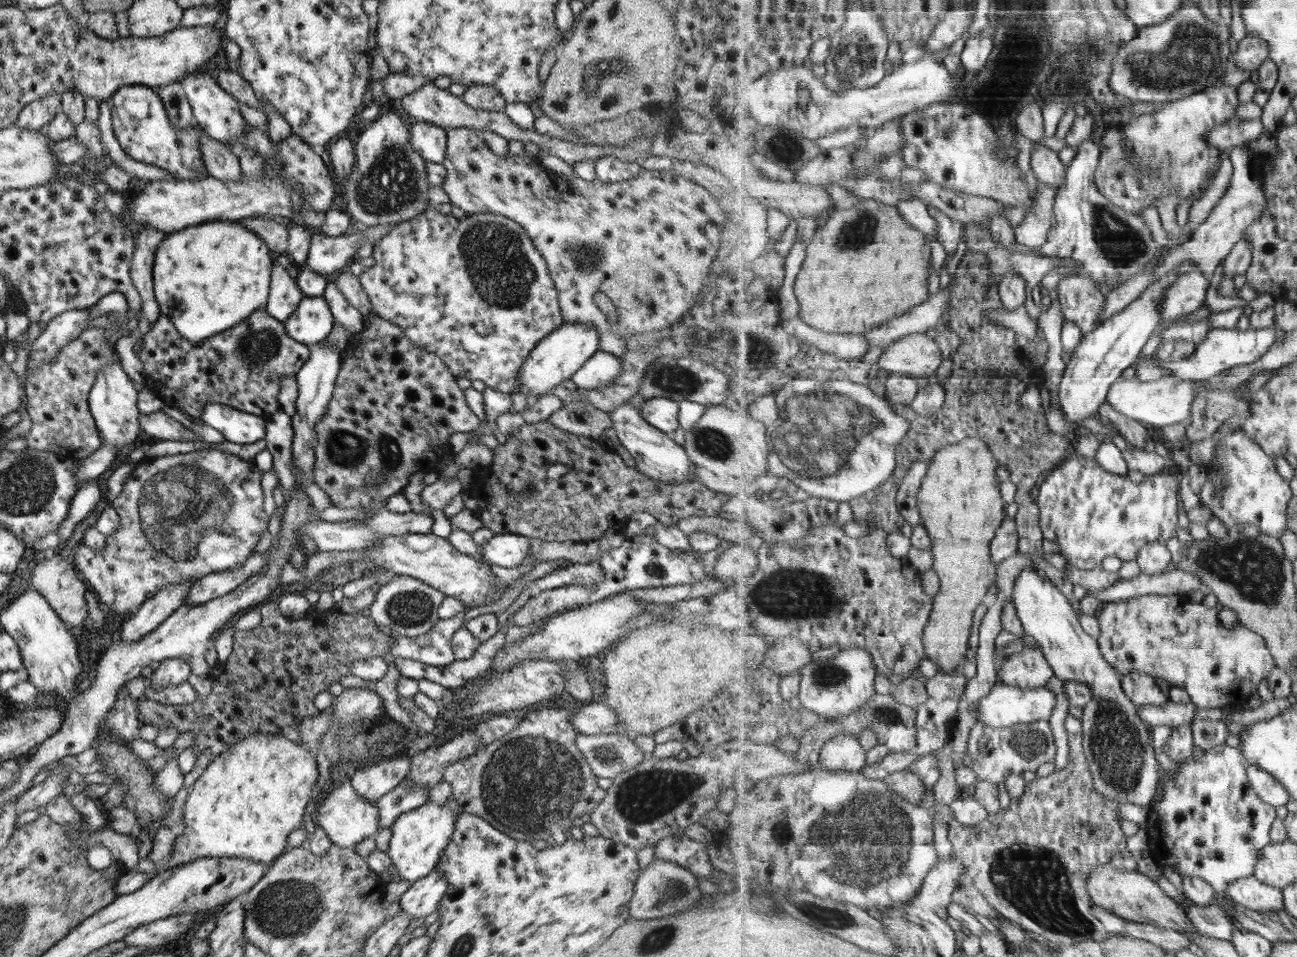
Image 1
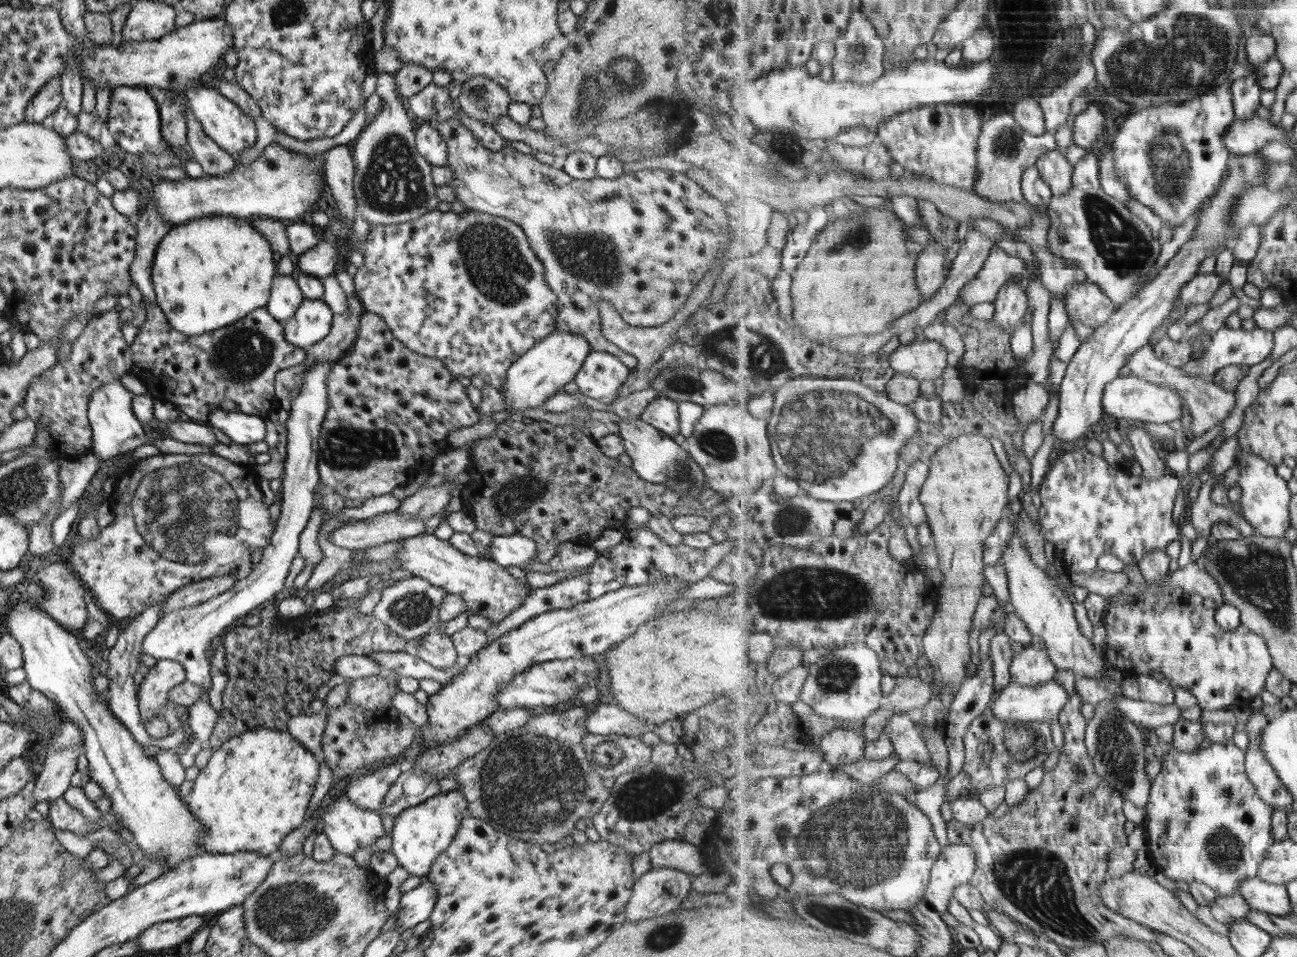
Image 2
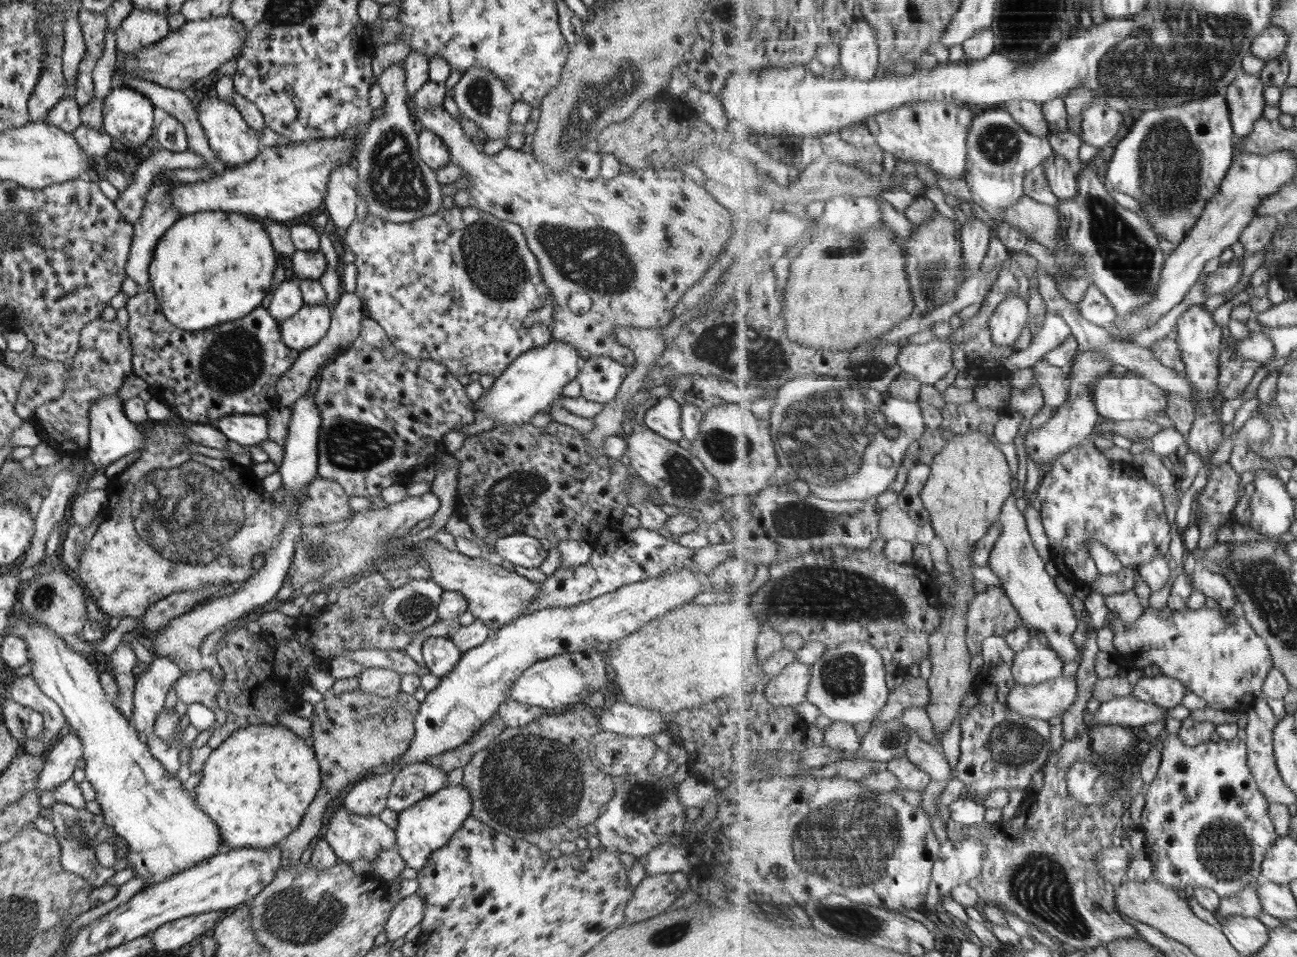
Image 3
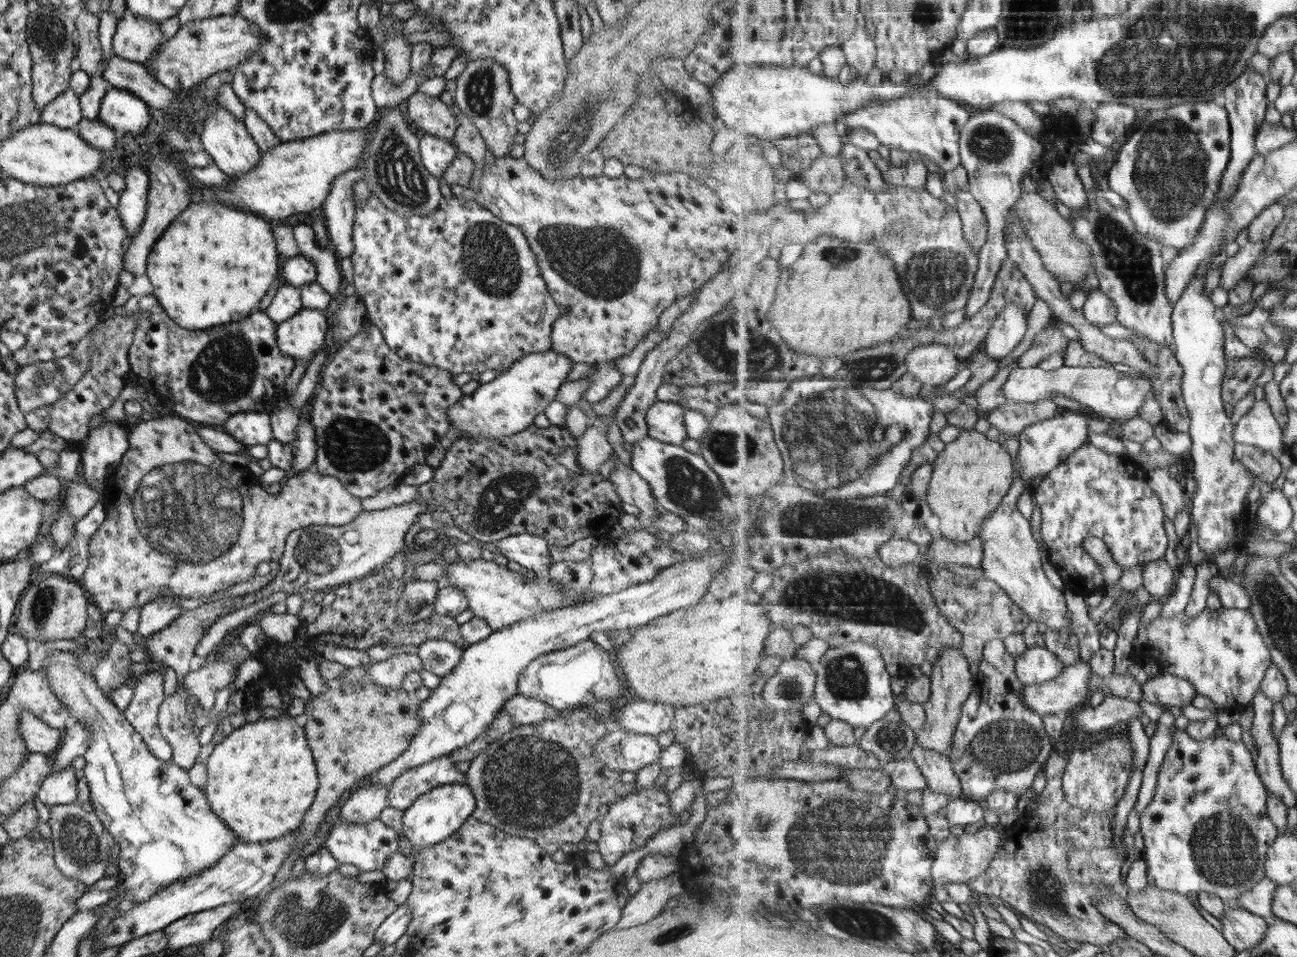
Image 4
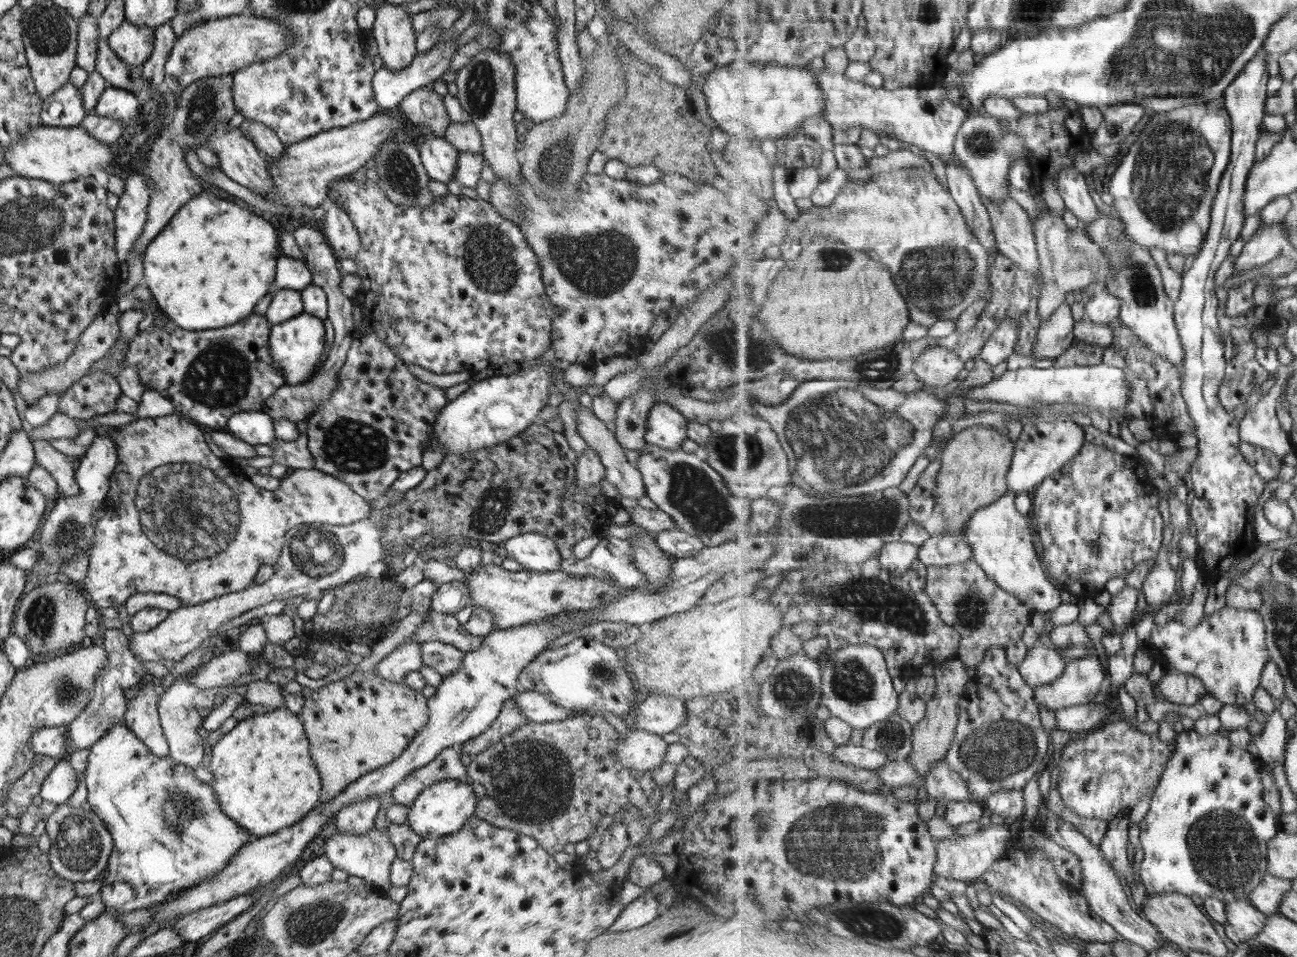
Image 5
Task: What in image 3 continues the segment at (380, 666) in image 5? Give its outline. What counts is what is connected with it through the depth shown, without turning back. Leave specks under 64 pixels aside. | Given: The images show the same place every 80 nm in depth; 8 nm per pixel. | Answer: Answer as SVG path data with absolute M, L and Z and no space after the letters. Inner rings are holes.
M383 667L363 669L357 689L382 697L393 696L400 690L400 674Z

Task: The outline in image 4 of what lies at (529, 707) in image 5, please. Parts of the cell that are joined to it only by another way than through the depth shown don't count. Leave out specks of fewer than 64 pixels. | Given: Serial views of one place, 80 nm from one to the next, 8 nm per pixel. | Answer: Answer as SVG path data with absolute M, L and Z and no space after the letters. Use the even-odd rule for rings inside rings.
M515 695L508 698L501 710L506 710L510 714L515 726L549 720L561 714L560 711L551 705L523 695Z

